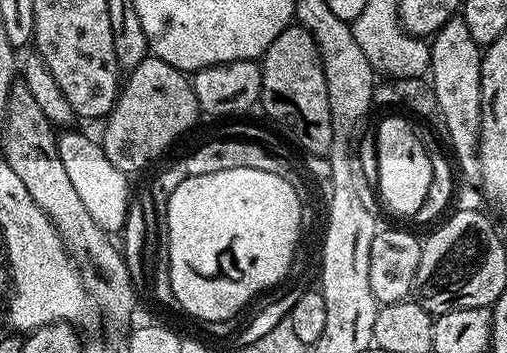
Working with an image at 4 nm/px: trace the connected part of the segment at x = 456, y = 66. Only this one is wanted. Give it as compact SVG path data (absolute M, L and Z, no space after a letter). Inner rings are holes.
M452 17L429 40L430 67L428 82L436 93L440 123L446 126L450 138L449 150L458 158L457 166L468 174L477 176L478 130L482 120L482 57L483 48L468 33L468 25L461 17Z

